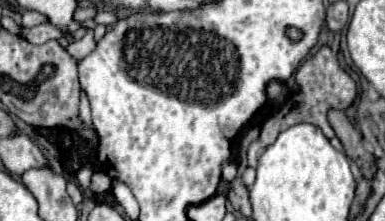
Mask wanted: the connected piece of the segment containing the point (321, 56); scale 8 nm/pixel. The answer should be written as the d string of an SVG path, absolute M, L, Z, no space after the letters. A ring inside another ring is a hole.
M321 49L313 59L305 61L299 71L295 73L295 83L299 85L299 91L279 109L279 113L275 113L273 117L269 117L263 127L261 127L261 135L255 143L249 145L249 167L257 167L259 163L259 157L263 153L263 149L267 149L281 131L285 131L287 127L291 125L297 125L297 123L313 123L317 125L327 139L333 139L335 137L335 131L331 129L329 121L327 121L327 113L331 109L347 109L353 105L355 97L357 97L357 85L355 81L339 67L339 63L335 61L335 55L331 53L331 49Z

